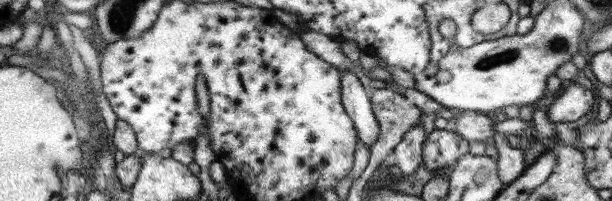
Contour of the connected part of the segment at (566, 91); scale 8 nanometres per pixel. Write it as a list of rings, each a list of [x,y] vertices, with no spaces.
[[[574,81],[563,83],[547,109],[547,120],[551,123],[574,122],[588,113],[593,105],[591,90],[585,89]]]

